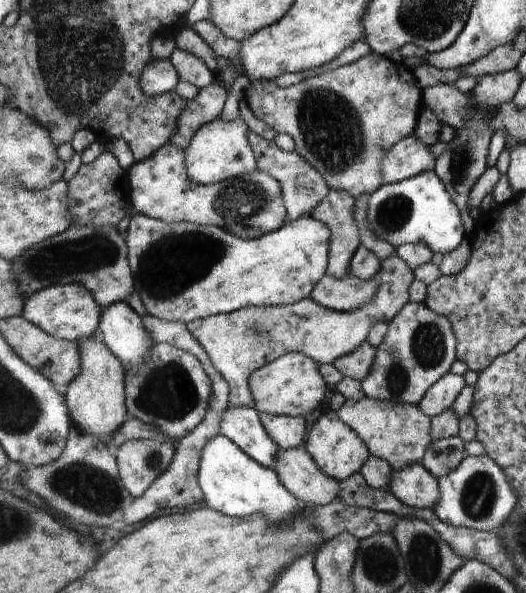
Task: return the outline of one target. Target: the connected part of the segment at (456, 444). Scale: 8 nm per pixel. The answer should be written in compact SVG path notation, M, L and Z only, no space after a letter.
M459 435L438 439L436 445L432 445L432 453L424 457L424 468L434 477L442 477L458 467L466 455L464 441Z

